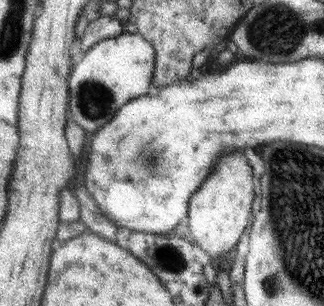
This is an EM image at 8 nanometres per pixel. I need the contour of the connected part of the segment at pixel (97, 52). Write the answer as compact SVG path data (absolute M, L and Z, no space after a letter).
M130 29L120 37L100 41L74 67L70 77L70 113L88 133L98 133L124 105L148 95L150 85L154 85L156 69L158 49L138 31Z

